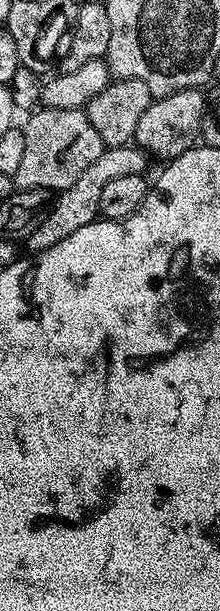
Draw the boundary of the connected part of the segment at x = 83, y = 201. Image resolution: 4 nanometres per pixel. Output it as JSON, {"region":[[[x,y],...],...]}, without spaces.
{"region":[[[134,144],[106,147],[101,156],[97,156],[97,160],[93,160],[93,164],[89,164],[89,168],[81,172],[81,176],[77,176],[74,184],[69,184],[69,188],[58,191],[49,216],[45,216],[41,228],[37,228],[37,232],[33,232],[30,238],[26,239],[25,246],[28,246],[28,251],[38,252],[45,248],[53,248],[53,244],[61,244],[61,240],[85,228],[85,224],[96,221],[100,217],[101,191],[117,176],[143,174],[147,162],[149,163],[148,155]]]}

